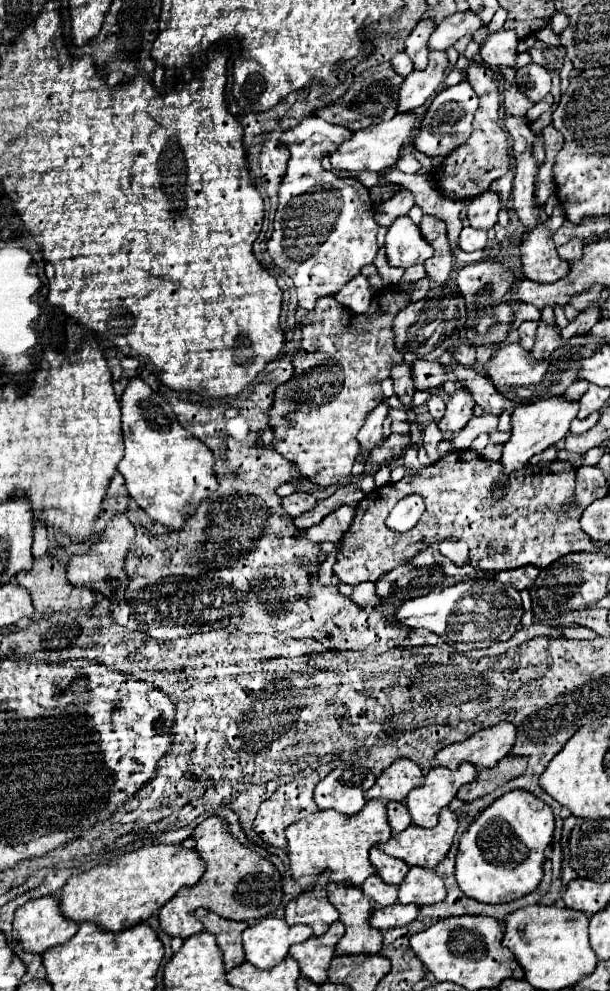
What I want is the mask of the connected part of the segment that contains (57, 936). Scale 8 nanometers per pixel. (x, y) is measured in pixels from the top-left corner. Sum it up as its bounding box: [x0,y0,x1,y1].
[14,895,78,953]

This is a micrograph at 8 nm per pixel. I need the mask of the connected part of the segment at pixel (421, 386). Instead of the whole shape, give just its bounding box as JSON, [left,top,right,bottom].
[412,359,446,391]

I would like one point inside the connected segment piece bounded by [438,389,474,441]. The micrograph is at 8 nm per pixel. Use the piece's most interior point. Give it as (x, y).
(459, 407)

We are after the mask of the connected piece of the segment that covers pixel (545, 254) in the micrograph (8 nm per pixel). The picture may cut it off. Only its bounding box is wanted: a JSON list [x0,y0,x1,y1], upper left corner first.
[520,205,570,283]

